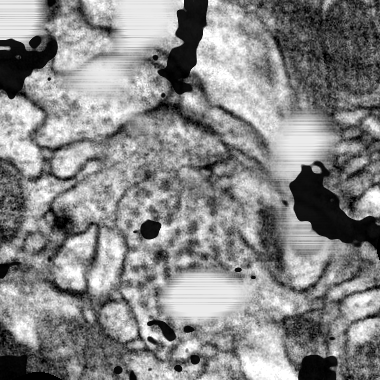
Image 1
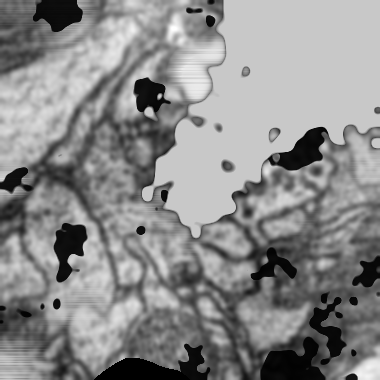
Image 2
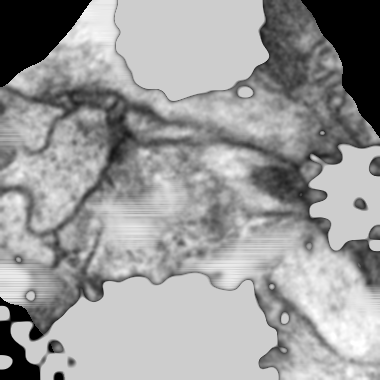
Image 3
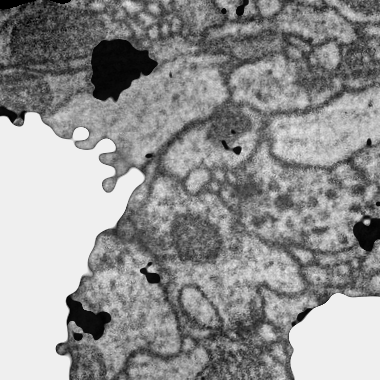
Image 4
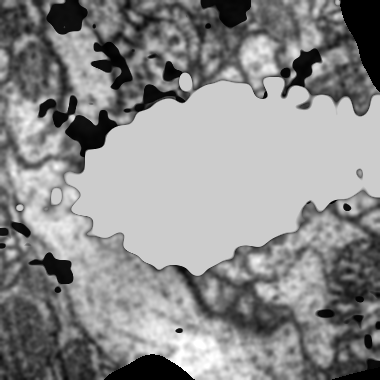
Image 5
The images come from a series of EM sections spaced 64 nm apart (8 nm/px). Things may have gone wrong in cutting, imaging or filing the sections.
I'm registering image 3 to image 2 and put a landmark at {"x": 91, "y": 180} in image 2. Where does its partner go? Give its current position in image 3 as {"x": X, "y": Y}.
{"x": 130, "y": 161}

